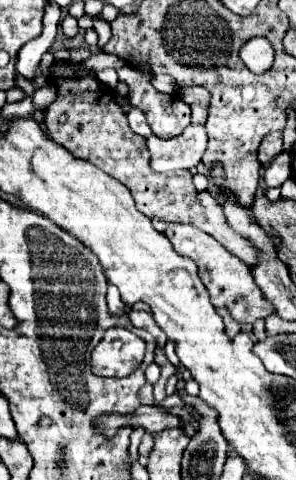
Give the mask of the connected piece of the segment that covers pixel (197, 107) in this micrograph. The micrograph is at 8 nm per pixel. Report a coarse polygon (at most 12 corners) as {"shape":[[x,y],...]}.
{"shape":[[182,88],[180,96],[192,108],[192,122],[208,120],[206,88]]}

